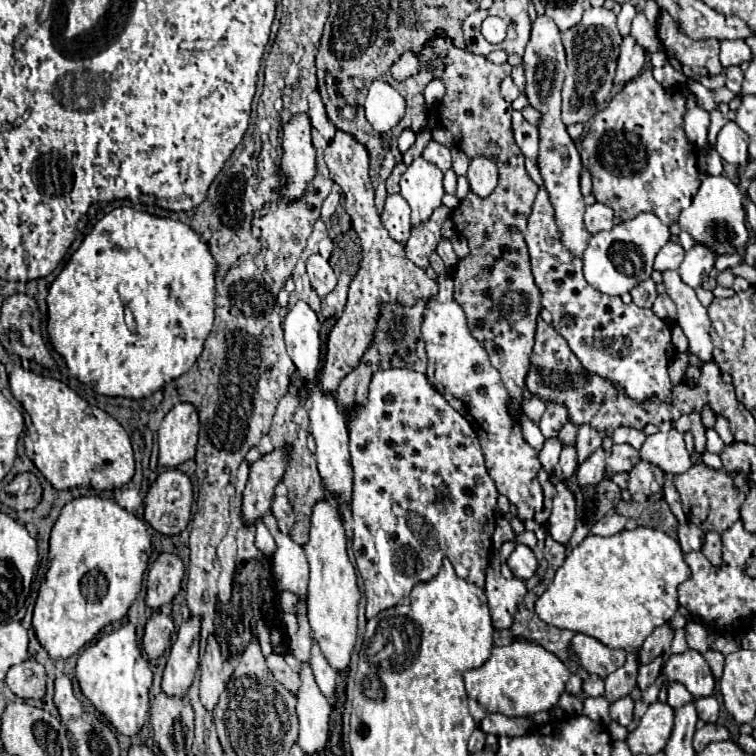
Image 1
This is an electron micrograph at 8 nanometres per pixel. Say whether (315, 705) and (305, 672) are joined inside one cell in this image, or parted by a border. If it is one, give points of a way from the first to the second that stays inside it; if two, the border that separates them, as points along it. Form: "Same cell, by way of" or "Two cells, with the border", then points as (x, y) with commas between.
Same cell, by way of (306, 689)

